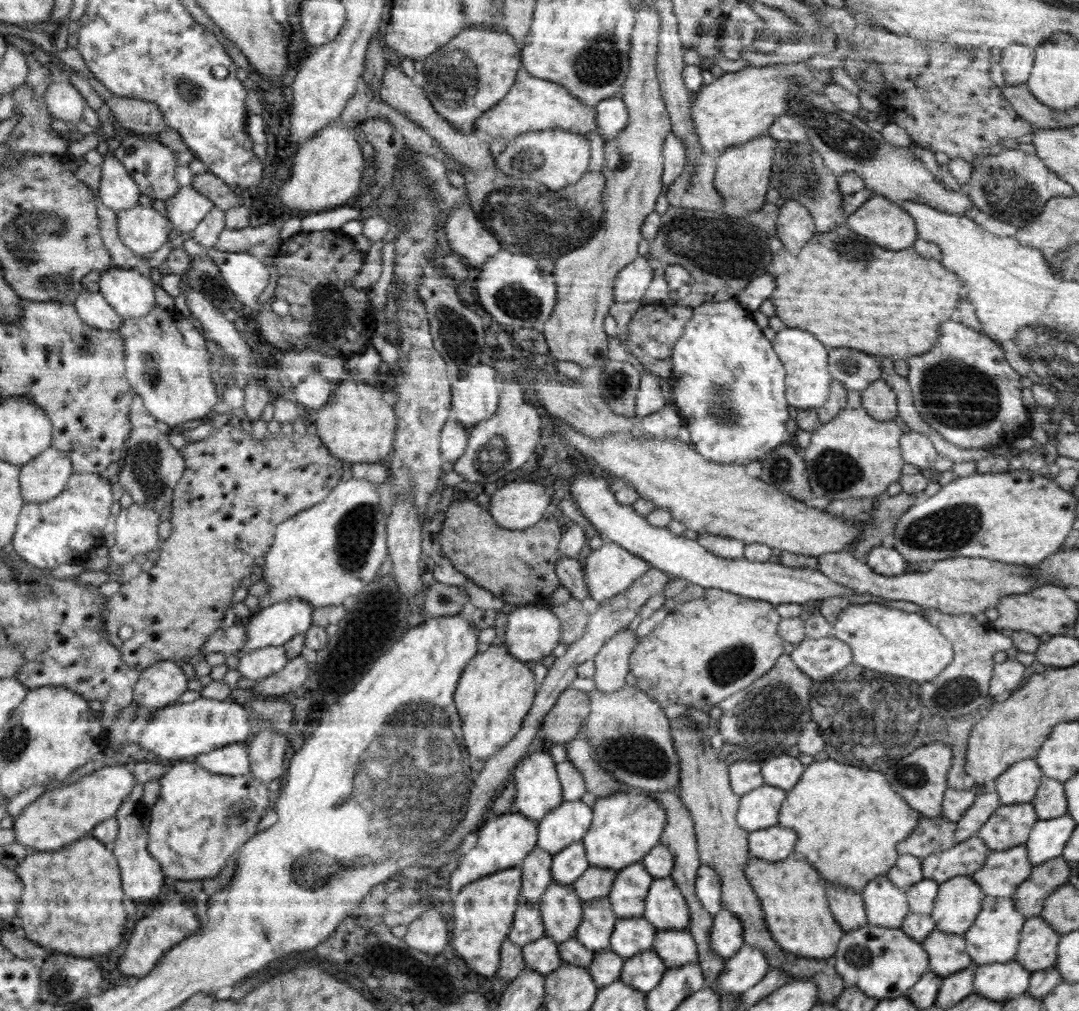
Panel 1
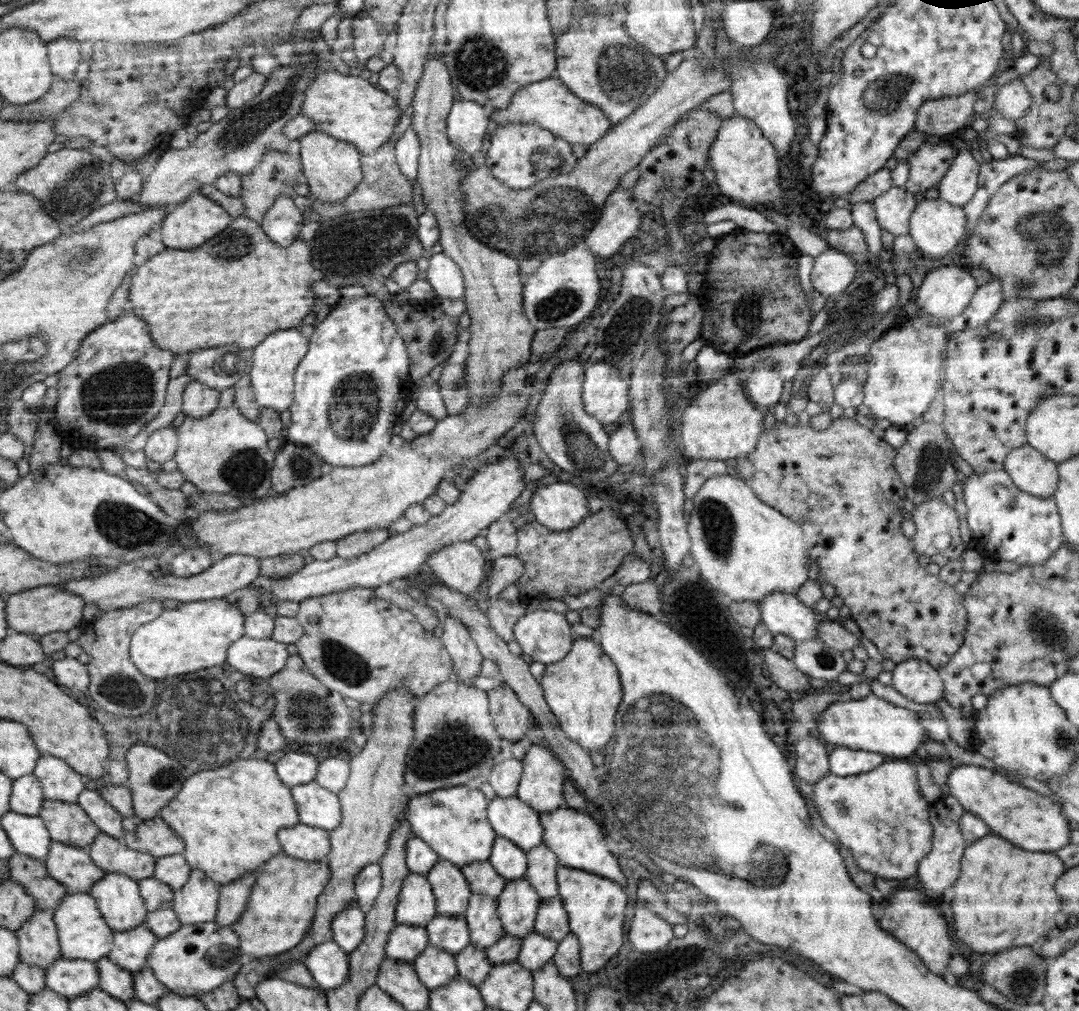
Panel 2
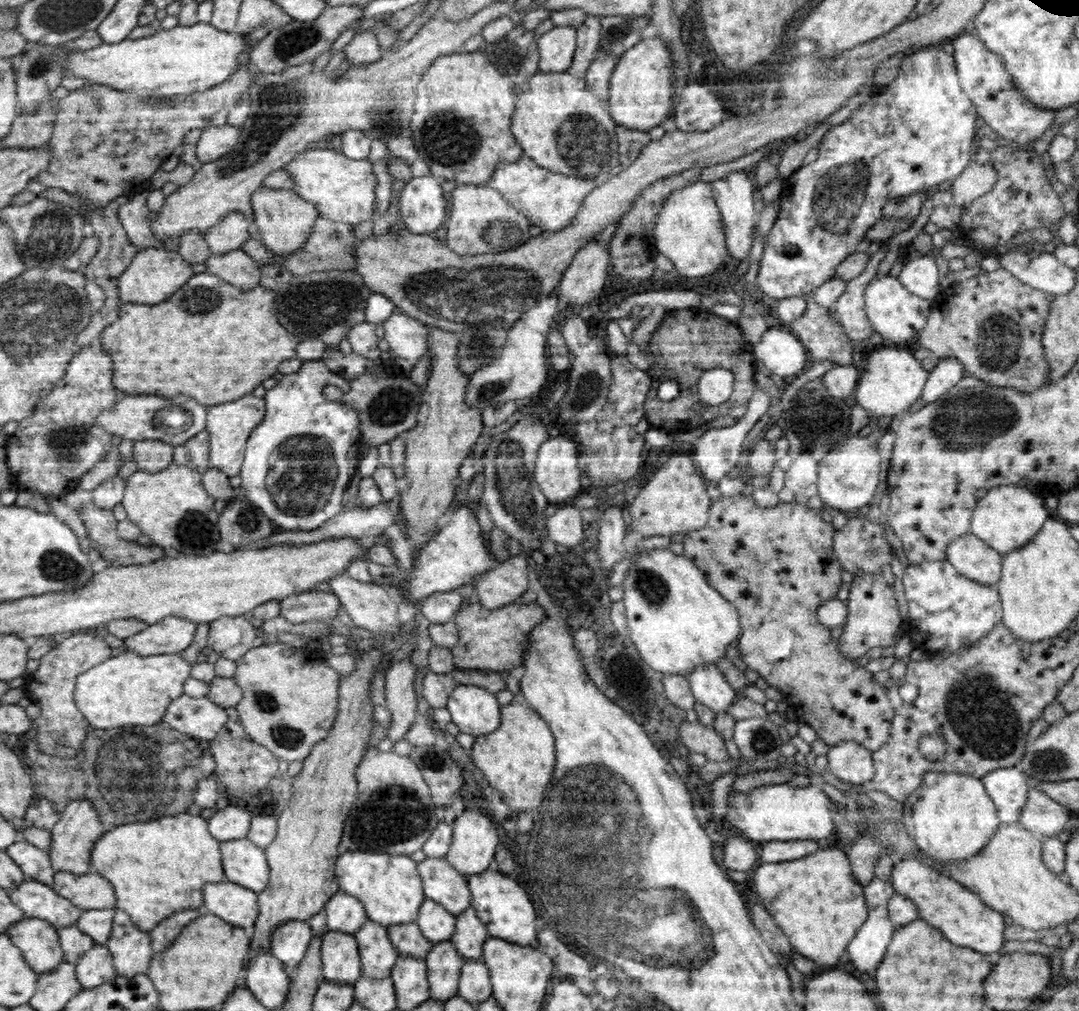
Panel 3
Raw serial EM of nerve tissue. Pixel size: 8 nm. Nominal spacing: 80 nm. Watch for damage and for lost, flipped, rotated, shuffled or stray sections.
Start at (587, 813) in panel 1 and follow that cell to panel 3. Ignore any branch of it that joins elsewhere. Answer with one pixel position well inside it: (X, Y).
(445, 885)

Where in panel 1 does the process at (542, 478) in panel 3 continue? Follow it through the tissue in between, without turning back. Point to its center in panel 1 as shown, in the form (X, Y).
(474, 394)

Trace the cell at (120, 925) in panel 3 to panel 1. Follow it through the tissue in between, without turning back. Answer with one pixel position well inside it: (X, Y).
(885, 904)

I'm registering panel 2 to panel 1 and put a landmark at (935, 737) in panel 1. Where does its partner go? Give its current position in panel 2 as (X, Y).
(143, 737)

